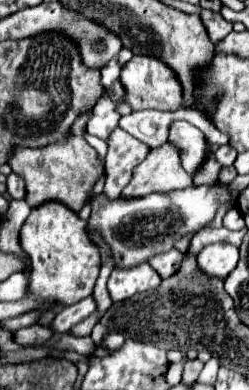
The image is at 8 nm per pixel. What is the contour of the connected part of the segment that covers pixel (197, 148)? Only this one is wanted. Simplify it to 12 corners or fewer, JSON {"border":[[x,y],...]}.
{"border":[[172,121],[168,143],[194,175],[208,151],[204,133],[188,121]]}

